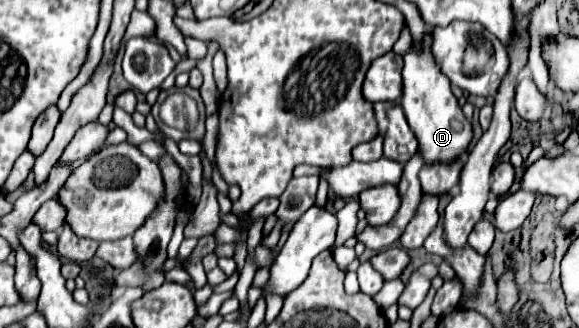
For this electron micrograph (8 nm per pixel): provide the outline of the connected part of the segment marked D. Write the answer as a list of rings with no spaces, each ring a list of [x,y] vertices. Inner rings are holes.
[[[425,36],[425,48],[423,52],[417,54],[417,50],[411,46],[409,52],[403,56],[405,66],[403,66],[403,96],[401,96],[401,108],[407,116],[409,126],[413,128],[417,140],[419,140],[419,150],[425,158],[427,164],[433,162],[449,162],[455,156],[463,154],[473,138],[471,124],[465,120],[457,98],[451,92],[451,84],[447,76],[439,70],[439,66],[433,60],[431,54],[431,36]]]

